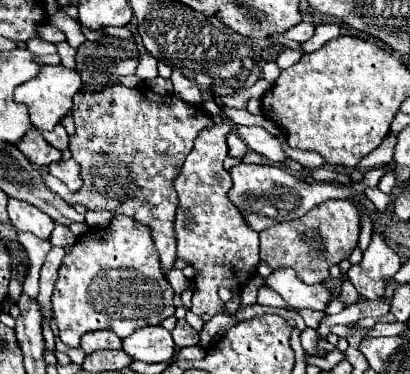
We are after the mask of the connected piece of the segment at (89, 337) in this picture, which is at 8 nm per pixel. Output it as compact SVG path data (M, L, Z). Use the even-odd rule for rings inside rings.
M97 330L97 332L89 332L81 338L81 348L85 350L85 354L91 354L95 350L121 350L121 338L111 332L111 330Z

